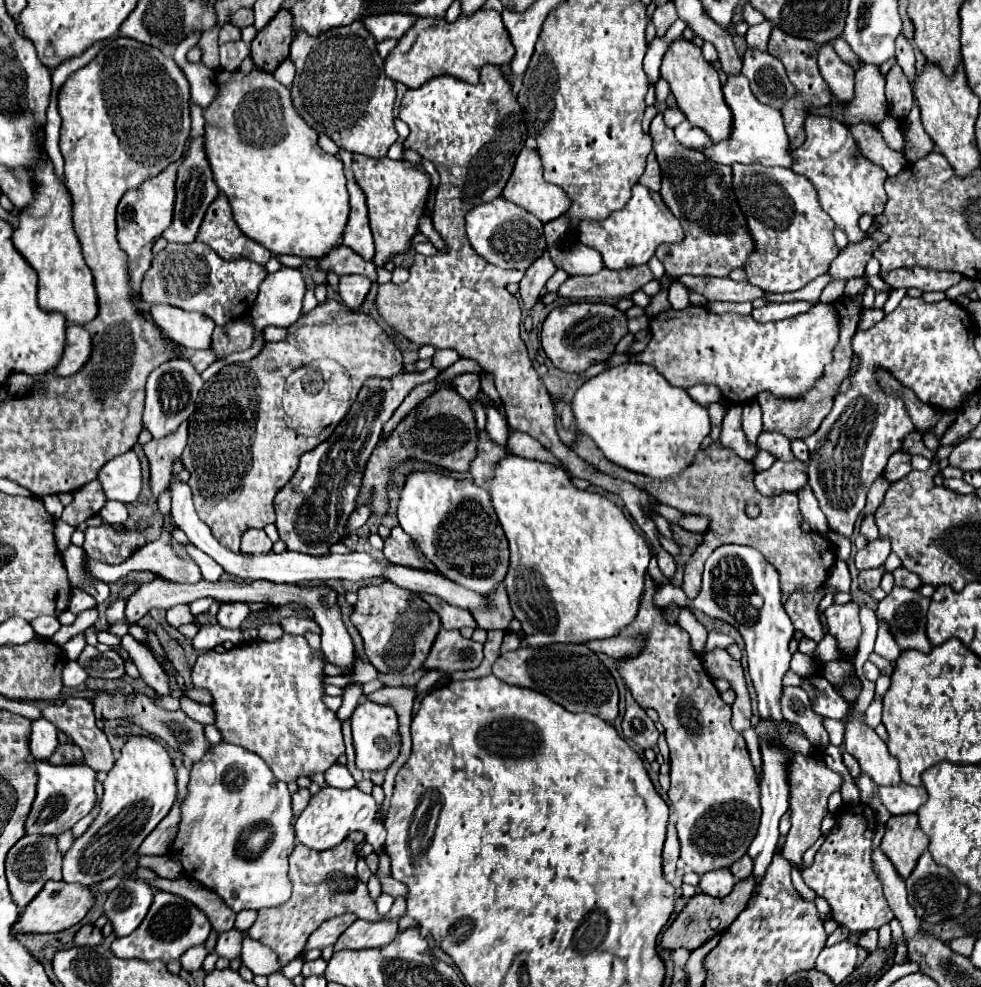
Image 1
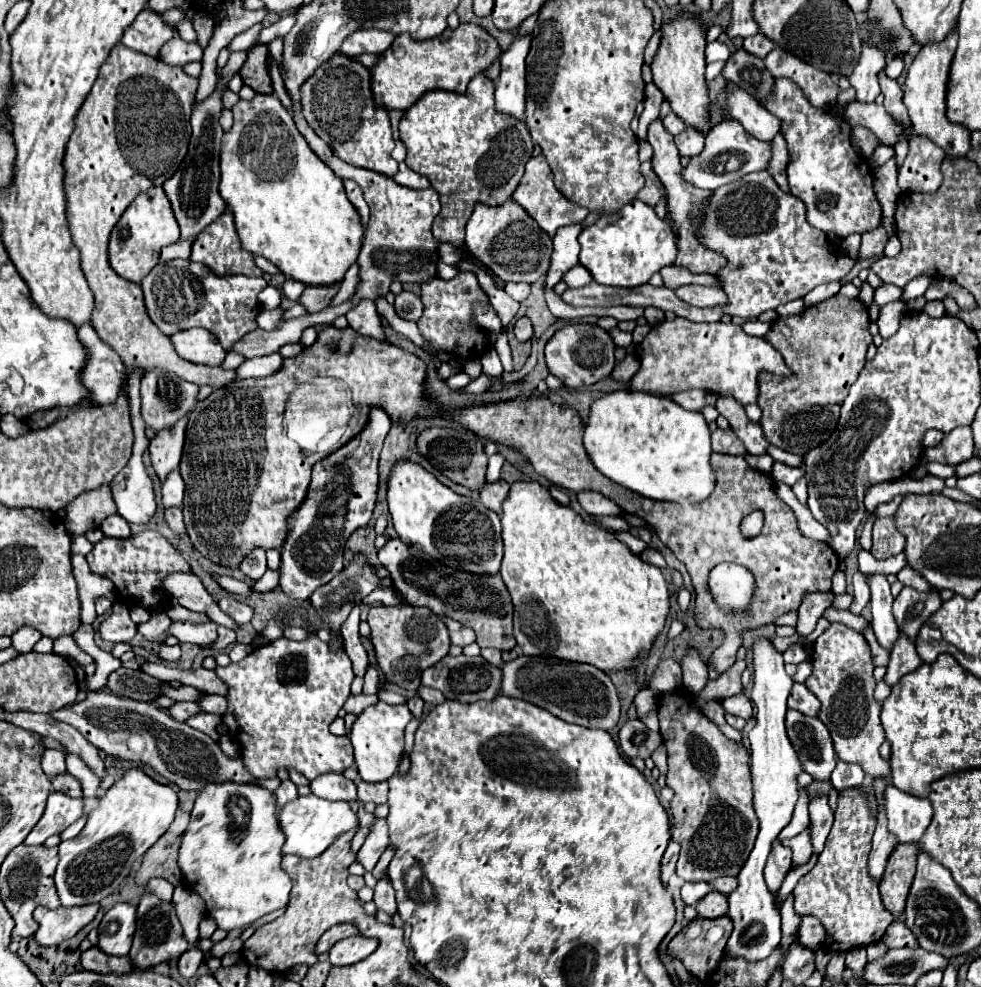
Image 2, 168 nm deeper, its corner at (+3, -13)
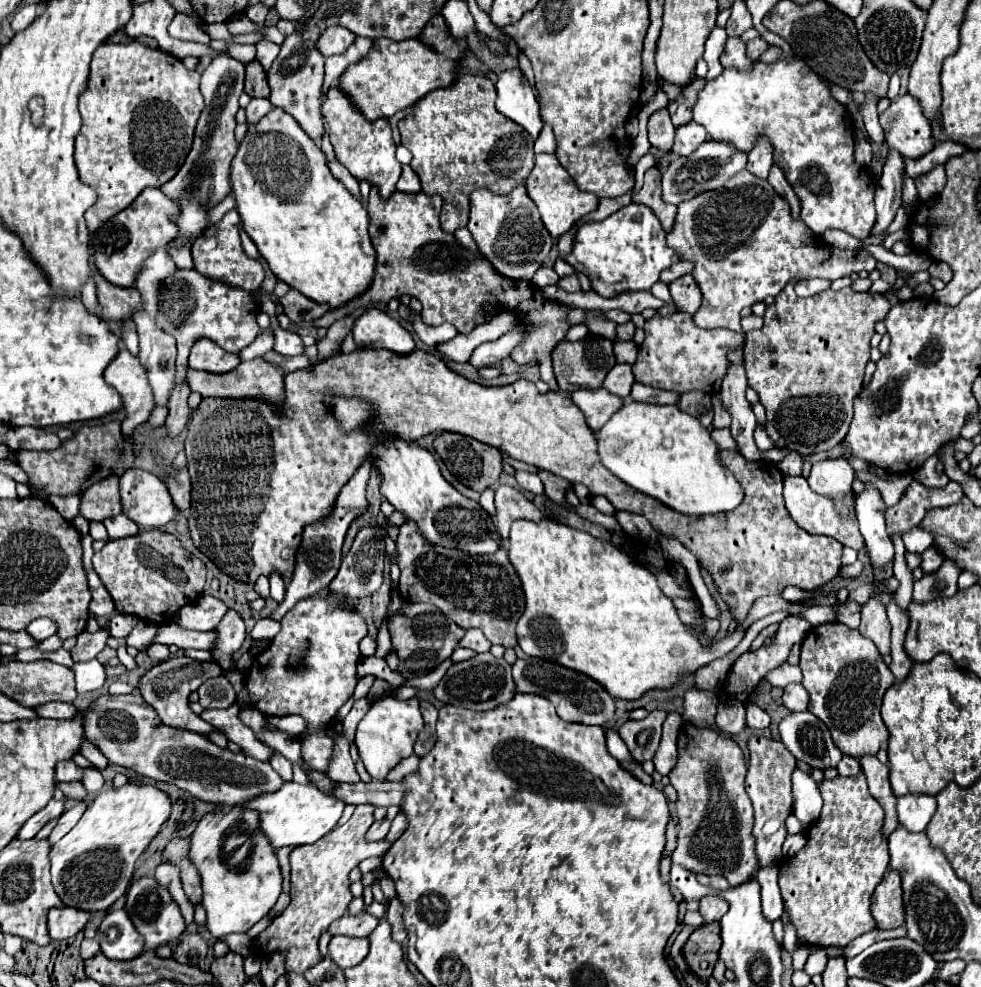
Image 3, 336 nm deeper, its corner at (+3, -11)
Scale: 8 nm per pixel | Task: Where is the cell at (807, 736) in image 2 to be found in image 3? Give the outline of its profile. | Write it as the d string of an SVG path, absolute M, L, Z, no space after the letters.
M793 712L779 722L781 742L811 768L831 768L841 760L841 750L833 744L829 728L811 712Z

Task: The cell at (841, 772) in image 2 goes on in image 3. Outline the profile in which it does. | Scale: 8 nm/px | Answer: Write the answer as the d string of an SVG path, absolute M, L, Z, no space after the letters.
M843 756L843 758L841 758L841 762L837 764L837 772L839 772L839 776L855 776L855 774L859 774L859 772L861 772L861 768L859 768L857 758Z

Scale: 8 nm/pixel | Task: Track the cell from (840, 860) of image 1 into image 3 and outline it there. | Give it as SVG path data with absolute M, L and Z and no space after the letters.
M863 774L857 776L837 776L833 780L819 782L819 790L823 796L823 810L815 824L807 830L807 844L797 852L797 856L787 858L779 866L779 888L783 896L783 908L789 912L789 922L797 930L797 940L813 944L813 946L835 946L845 948L857 936L875 928L875 920L871 916L871 896L875 886L881 882L887 864L887 838L883 836L883 818L885 812L881 804L869 794L867 782Z

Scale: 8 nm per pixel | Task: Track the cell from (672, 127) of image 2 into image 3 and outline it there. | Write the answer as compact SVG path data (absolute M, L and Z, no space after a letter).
M695 78L693 82L689 82L689 86L683 88L683 92L667 106L671 112L671 120L675 126L683 126L687 122L693 120L693 106L697 102L697 94L701 92L701 88L705 86L703 80Z

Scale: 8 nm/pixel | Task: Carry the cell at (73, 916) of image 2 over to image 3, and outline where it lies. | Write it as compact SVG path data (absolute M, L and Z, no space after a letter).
M53 908L49 912L49 934L51 940L61 942L67 940L71 936L75 936L77 932L81 932L85 928L85 924L89 922L91 914L79 908Z

